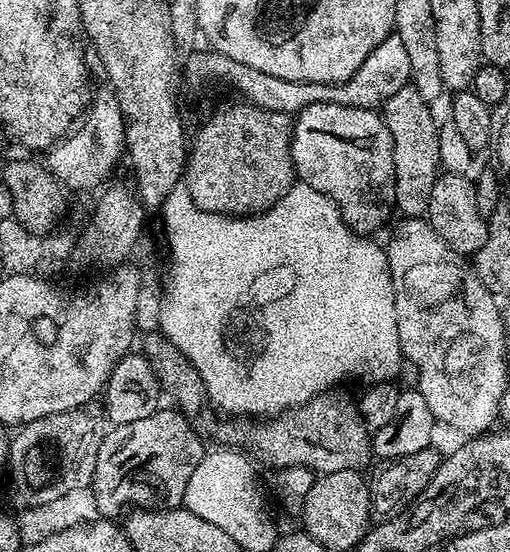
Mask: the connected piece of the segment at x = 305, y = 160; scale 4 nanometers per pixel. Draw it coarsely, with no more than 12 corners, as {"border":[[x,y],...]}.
{"border":[[306,106],[292,165],[372,234],[394,200],[394,142],[371,108]]}

